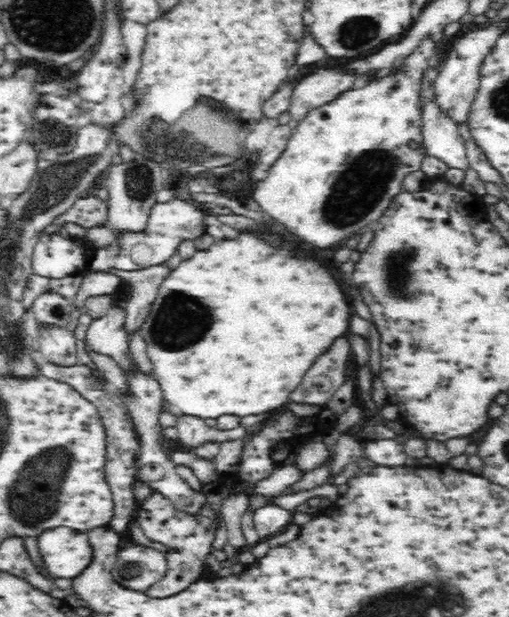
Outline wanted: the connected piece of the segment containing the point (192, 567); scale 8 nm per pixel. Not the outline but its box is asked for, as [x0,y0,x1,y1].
[136,492,216,598]

